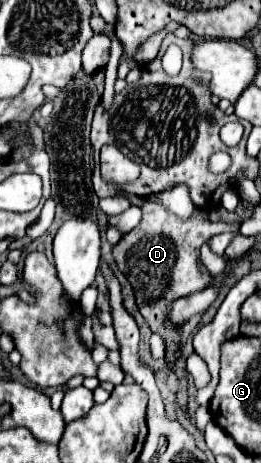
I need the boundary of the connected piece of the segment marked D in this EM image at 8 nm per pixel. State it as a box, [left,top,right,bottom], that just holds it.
[113,200,227,360]

